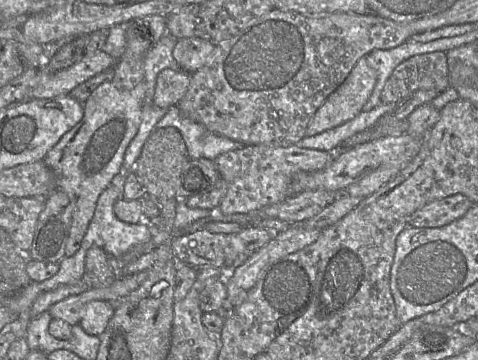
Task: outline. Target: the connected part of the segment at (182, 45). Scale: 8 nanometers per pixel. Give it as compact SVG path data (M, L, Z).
M183 38L177 40L172 55L180 70L193 74L205 65L214 48L207 40Z

